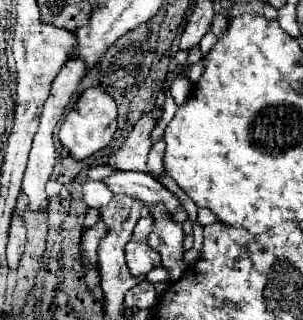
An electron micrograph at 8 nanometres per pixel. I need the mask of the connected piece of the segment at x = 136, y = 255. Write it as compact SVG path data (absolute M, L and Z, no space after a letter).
M150 215L140 217L138 225L134 227L132 239L126 245L126 263L132 275L144 275L152 269L160 267L160 255L148 247L148 235L152 233L154 219Z

